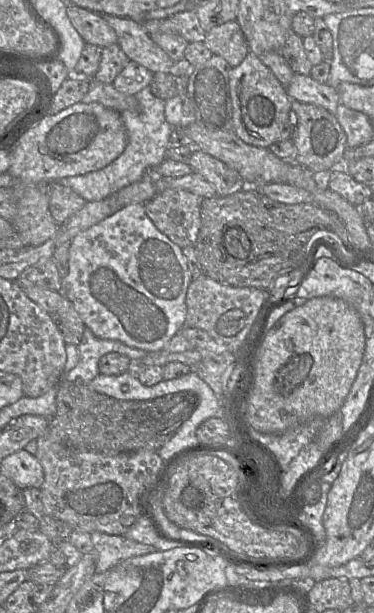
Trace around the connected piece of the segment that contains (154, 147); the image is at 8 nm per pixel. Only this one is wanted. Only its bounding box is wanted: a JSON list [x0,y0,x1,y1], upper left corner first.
[55,86,173,202]

